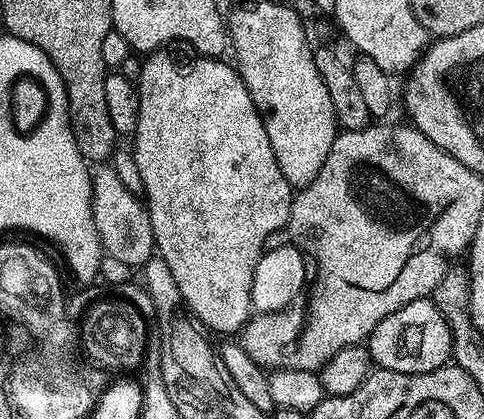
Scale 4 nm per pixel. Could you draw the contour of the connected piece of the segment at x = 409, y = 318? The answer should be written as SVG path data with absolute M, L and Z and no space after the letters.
M431 298L410 301L410 305L390 313L390 317L383 319L368 336L366 346L377 368L398 373L430 373L434 369L445 366L452 359L452 334L447 321Z

